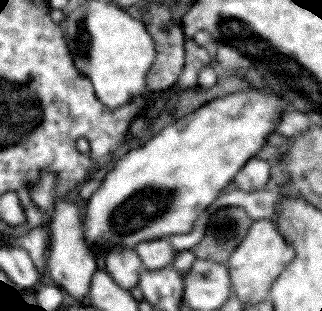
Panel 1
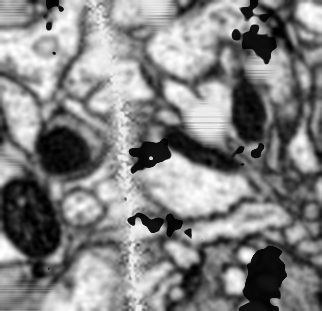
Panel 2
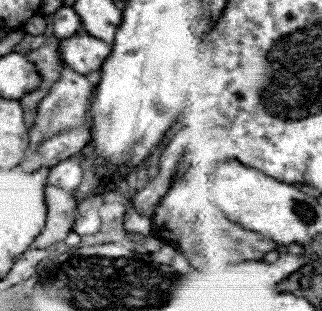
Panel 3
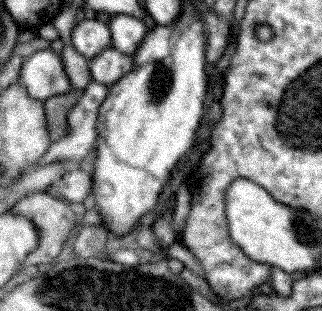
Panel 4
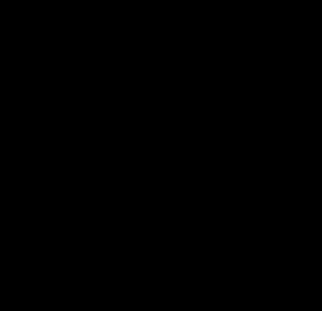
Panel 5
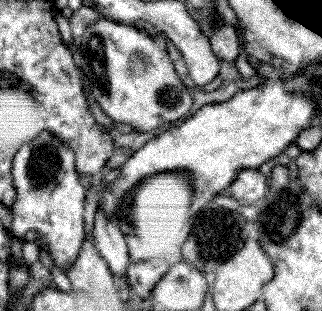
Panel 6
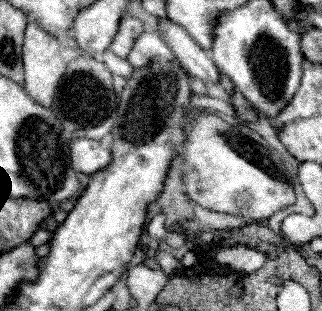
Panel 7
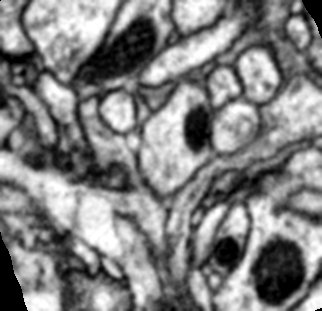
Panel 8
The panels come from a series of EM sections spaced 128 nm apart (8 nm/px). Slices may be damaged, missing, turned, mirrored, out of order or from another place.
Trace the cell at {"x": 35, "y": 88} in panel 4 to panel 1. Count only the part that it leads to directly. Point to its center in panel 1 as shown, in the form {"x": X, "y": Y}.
{"x": 205, "y": 285}

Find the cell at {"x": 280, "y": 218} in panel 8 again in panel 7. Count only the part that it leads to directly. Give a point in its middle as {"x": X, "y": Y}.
{"x": 197, "y": 9}

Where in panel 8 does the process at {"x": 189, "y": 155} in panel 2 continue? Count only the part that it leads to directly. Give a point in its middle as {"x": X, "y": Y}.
{"x": 175, "y": 141}

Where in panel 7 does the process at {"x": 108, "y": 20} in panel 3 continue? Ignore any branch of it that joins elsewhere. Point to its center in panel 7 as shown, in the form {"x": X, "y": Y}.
{"x": 187, "y": 53}

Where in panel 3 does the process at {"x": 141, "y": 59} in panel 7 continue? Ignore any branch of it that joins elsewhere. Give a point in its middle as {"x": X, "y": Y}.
{"x": 85, "y": 54}

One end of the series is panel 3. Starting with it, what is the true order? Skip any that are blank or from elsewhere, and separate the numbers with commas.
3, 4, 1, 6, 7, 2, 8

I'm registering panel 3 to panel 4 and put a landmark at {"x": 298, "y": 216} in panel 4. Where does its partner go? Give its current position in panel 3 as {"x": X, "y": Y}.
{"x": 283, "y": 183}

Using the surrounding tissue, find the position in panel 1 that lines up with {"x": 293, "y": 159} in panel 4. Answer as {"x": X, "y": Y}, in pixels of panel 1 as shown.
{"x": 49, "y": 85}

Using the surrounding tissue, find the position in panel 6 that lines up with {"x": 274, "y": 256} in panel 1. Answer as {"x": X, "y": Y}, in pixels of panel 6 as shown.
{"x": 264, "y": 265}

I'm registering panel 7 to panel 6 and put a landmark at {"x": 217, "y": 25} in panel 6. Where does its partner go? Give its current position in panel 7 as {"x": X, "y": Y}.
{"x": 199, "y": 274}

